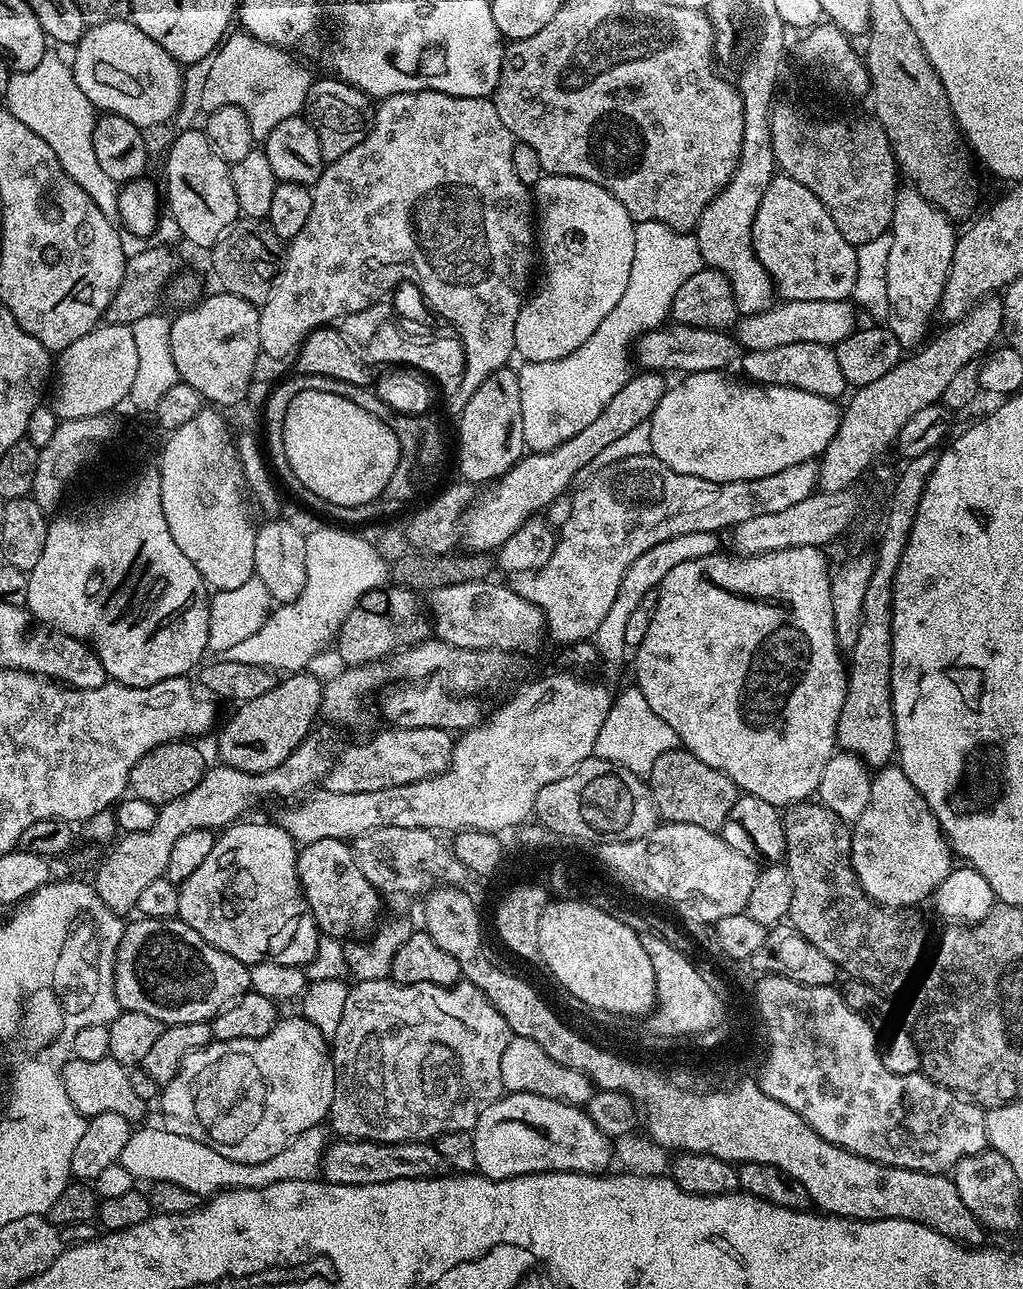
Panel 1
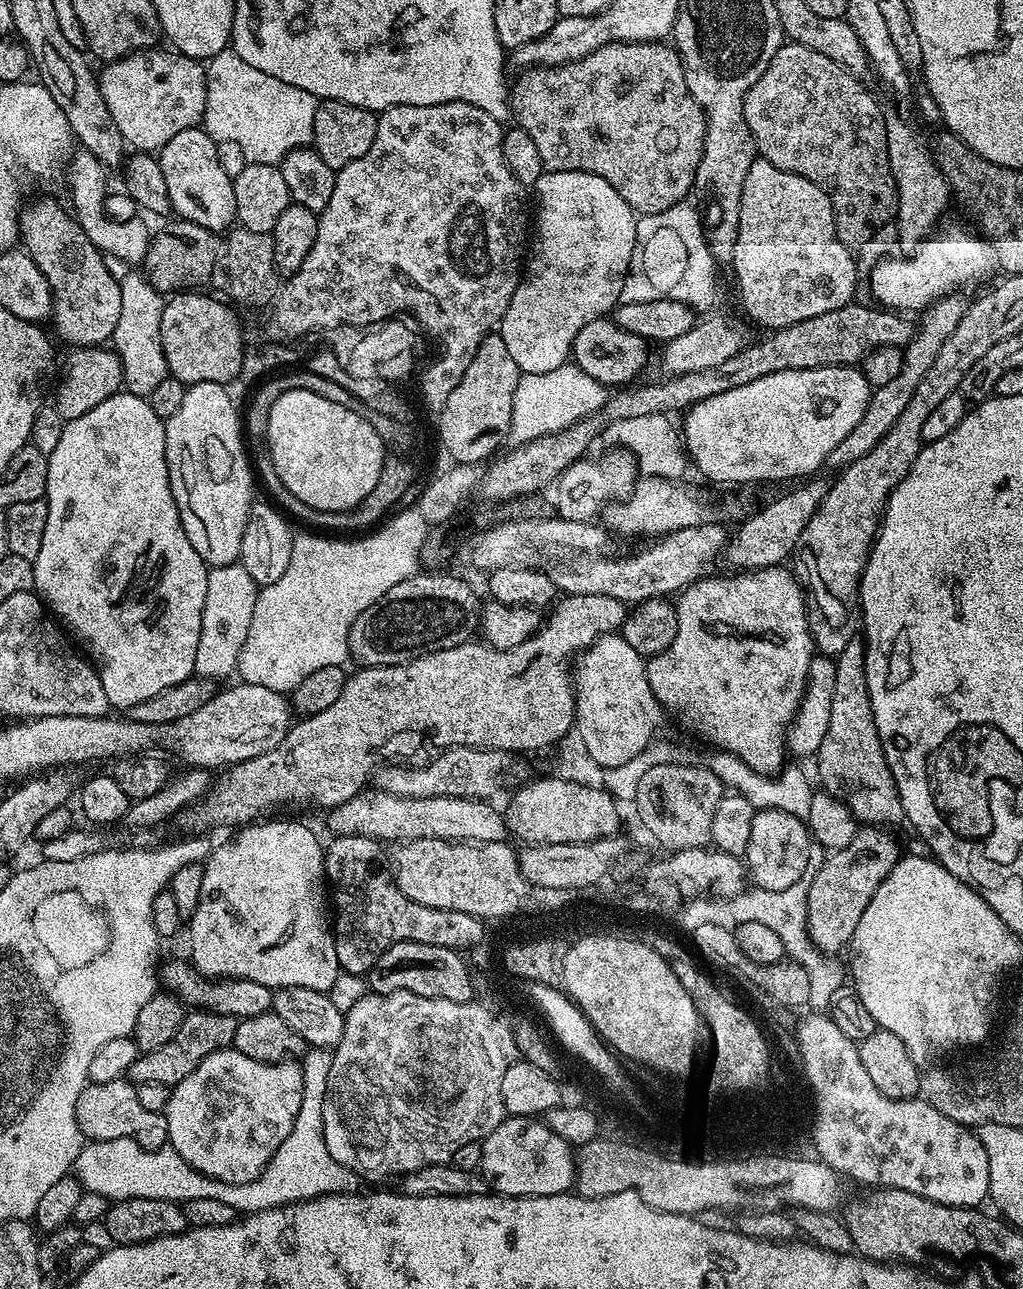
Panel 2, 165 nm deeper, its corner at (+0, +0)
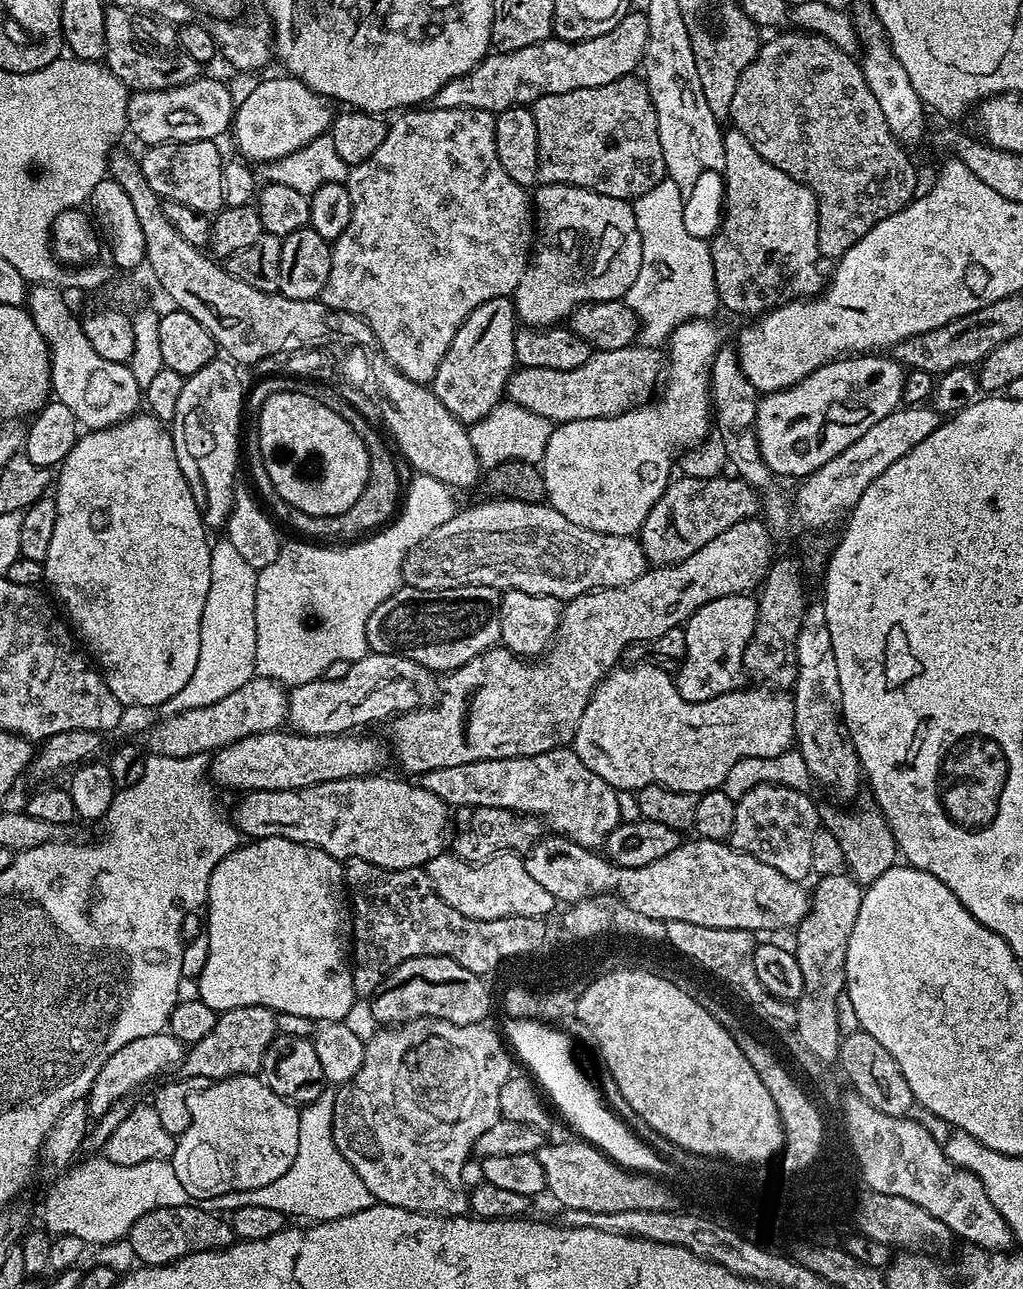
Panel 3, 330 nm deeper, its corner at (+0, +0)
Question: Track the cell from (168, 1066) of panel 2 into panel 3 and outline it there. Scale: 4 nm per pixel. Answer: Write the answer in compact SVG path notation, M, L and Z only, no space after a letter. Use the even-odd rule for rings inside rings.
M238 1006L234 1010L226 1010L217 1015L214 1022L214 1030L202 1038L202 1042L191 1045L185 1051L182 1061L184 1076L194 1078L206 1078L210 1082L225 1080L228 1076L243 1076L245 1074L256 1074L264 1066L264 1049L276 1039L276 1013L266 1006Z

